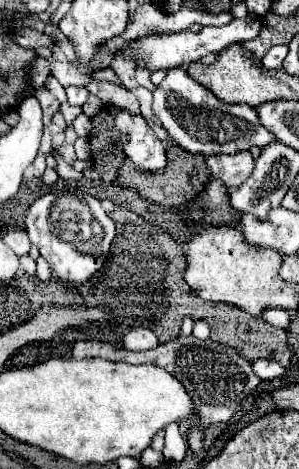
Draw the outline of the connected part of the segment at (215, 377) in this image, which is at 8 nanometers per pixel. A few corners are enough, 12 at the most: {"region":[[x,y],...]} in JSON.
{"region":[[176,337],[146,353],[78,341],[74,359],[152,363],[190,395],[204,429],[228,421],[260,383],[236,349],[212,339]]}

